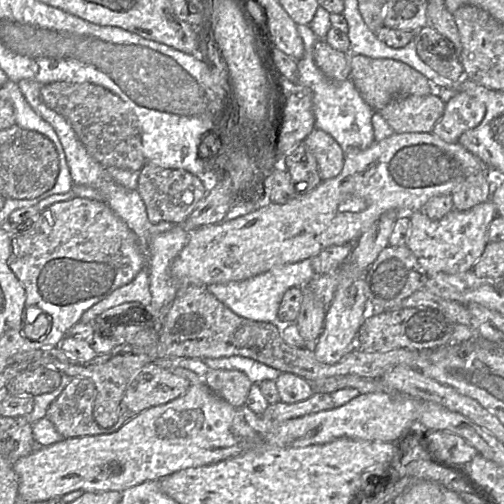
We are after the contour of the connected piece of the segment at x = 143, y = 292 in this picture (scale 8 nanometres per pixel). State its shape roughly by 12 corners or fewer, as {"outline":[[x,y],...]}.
{"outline":[[145,267],[131,282],[84,311],[88,324],[103,311],[126,302],[148,306],[152,299]]}

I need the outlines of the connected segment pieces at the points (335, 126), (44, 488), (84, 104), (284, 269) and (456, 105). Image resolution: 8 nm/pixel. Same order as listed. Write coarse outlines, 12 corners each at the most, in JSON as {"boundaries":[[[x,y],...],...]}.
{"boundaries":[[[297,25],[305,49],[297,81],[313,92],[315,128],[344,152],[375,142],[376,111],[350,78],[332,81],[313,58],[319,38]],[[204,382],[19,458],[18,497],[122,492],[245,452]],[[53,82],[44,104],[103,167],[146,159],[130,107],[90,83]],[[311,259],[210,284],[239,317],[281,326],[283,295],[315,275]],[[458,91],[431,133],[457,143],[482,122],[483,102]]]}

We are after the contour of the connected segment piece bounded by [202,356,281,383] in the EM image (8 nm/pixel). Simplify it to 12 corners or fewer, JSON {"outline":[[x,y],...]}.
{"outline":[[241,356],[202,360],[209,369],[241,371],[252,383],[281,372]]}

